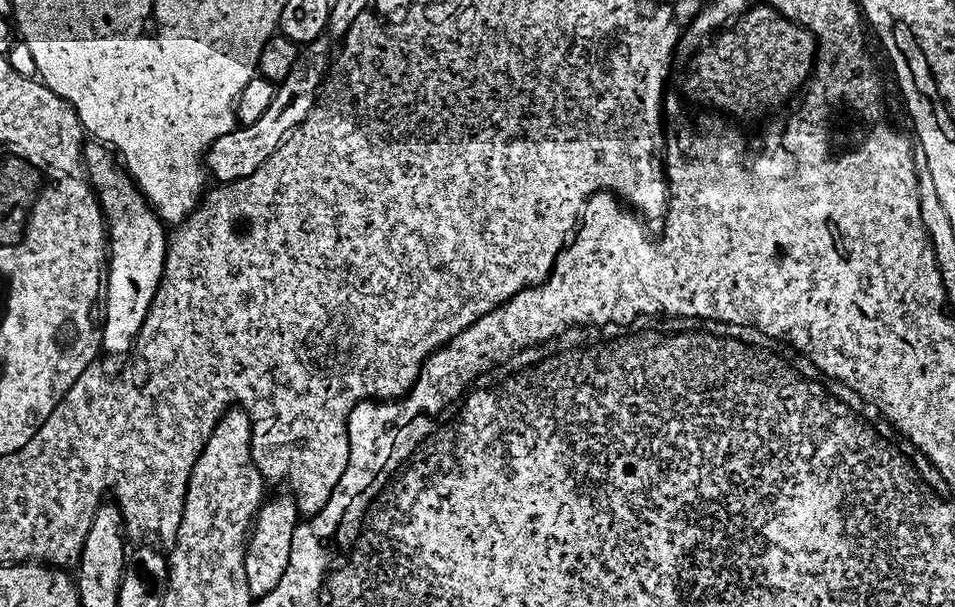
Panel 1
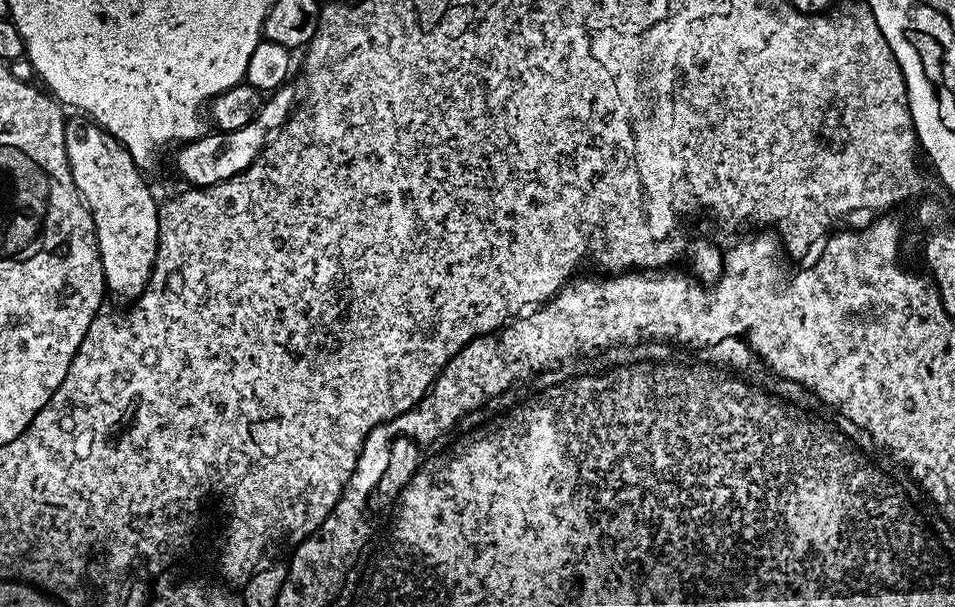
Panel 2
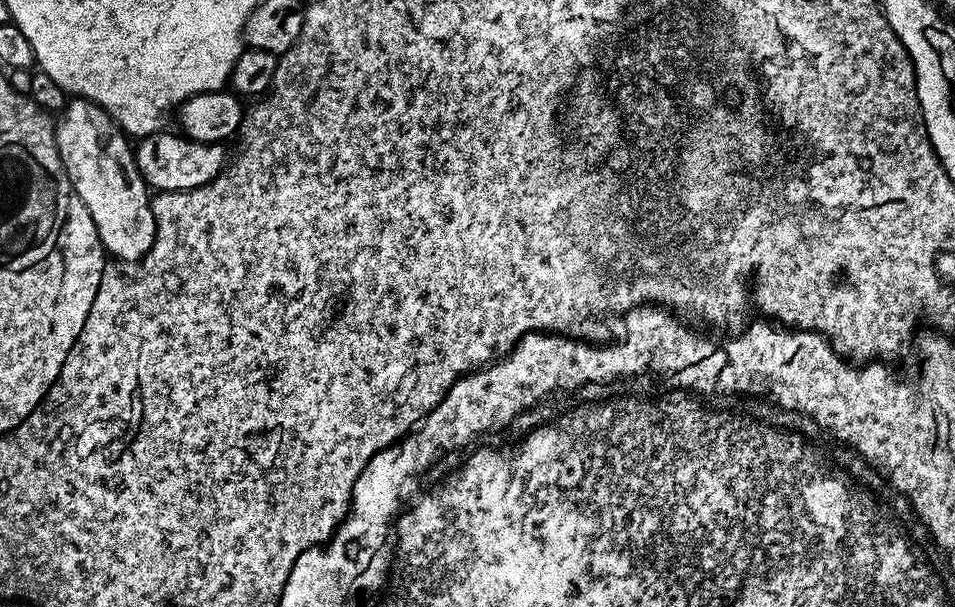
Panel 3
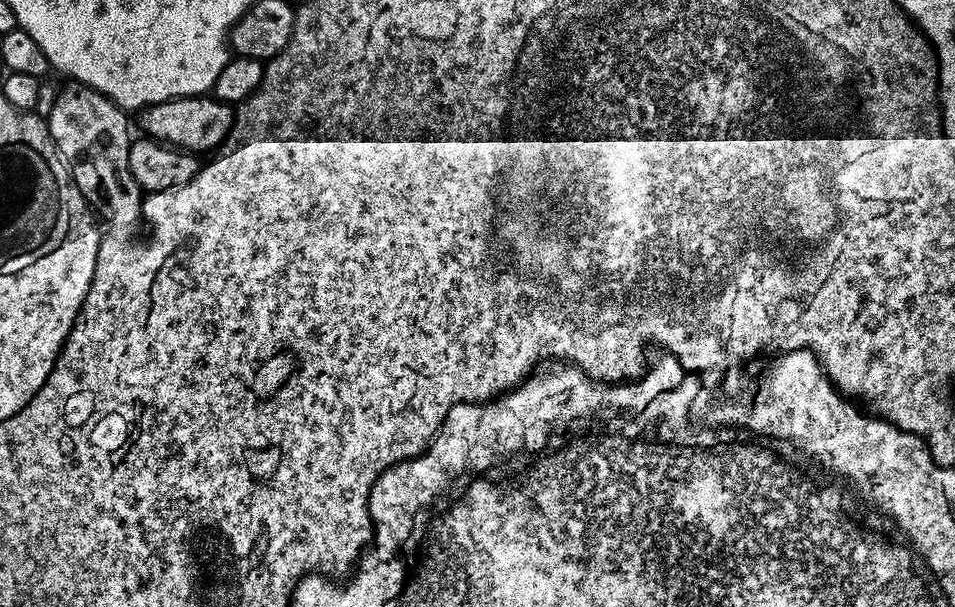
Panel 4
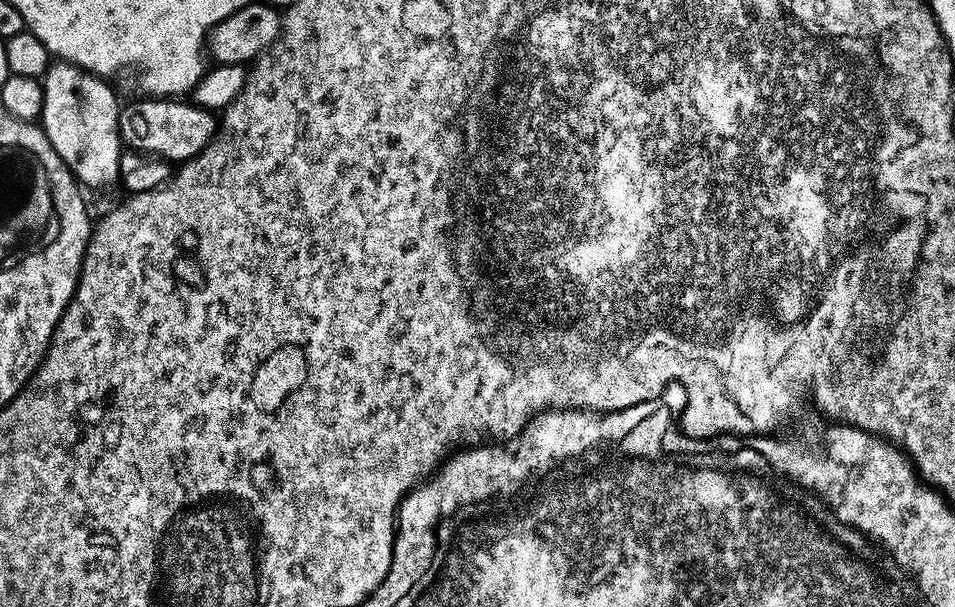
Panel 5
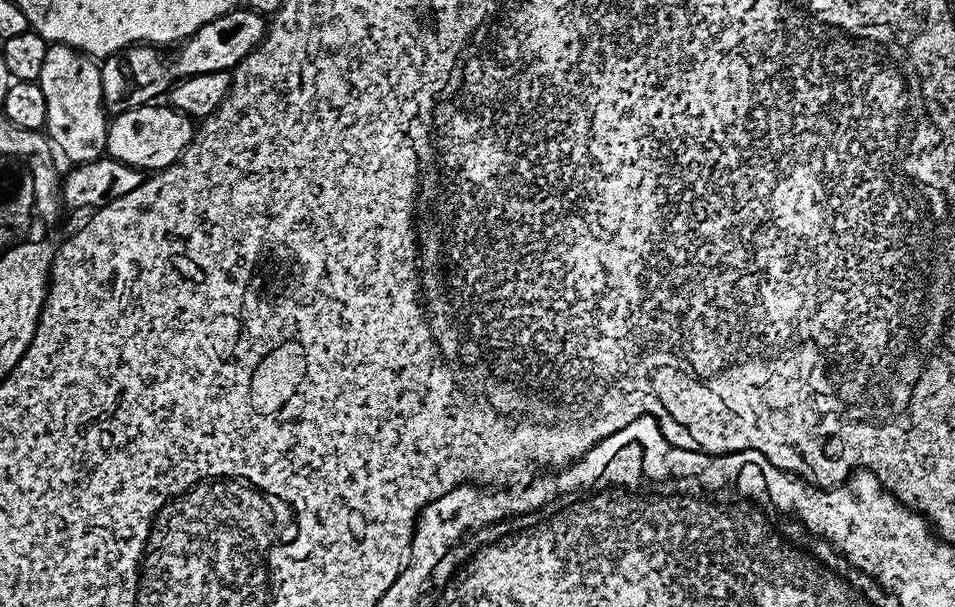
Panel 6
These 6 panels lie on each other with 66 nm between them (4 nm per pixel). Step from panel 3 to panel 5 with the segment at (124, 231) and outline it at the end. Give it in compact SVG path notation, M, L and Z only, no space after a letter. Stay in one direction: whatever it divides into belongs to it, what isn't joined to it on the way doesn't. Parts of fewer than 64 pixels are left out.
M52 62L42 77L44 89L44 105L41 108L39 123L42 125L46 138L50 138L50 146L62 158L64 165L85 189L108 188L120 179L120 158L122 141L120 139L120 109L121 101L116 101L107 79L95 76L80 68L77 64L67 62Z

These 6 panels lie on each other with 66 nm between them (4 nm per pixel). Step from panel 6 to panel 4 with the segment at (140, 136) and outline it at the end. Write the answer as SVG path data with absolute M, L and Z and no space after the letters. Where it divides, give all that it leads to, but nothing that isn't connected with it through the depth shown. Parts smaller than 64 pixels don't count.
M208 94L182 96L175 100L163 100L161 104L150 104L139 113L143 131L154 140L174 144L177 148L201 154L219 149L227 141L234 119L233 105L213 98Z

